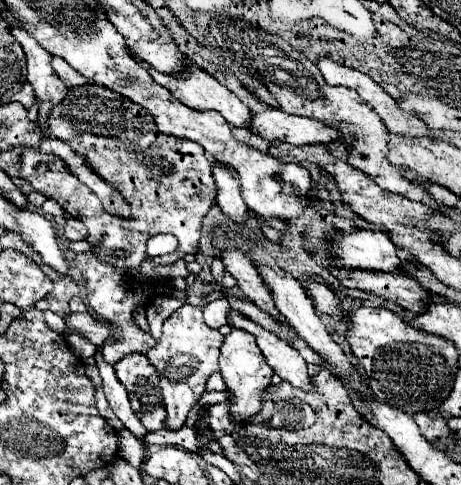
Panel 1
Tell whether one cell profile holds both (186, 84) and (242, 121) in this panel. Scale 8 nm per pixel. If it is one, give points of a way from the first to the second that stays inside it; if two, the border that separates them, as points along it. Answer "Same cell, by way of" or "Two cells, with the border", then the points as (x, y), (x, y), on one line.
Same cell, by way of (218, 99)

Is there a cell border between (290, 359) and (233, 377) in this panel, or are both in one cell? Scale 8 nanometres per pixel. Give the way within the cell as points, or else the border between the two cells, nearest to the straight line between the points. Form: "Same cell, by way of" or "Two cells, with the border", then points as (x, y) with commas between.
Two cells, with the border (231, 328), (247, 331), (256, 338), (261, 354), (264, 355), (268, 365), (272, 367), (275, 374)

